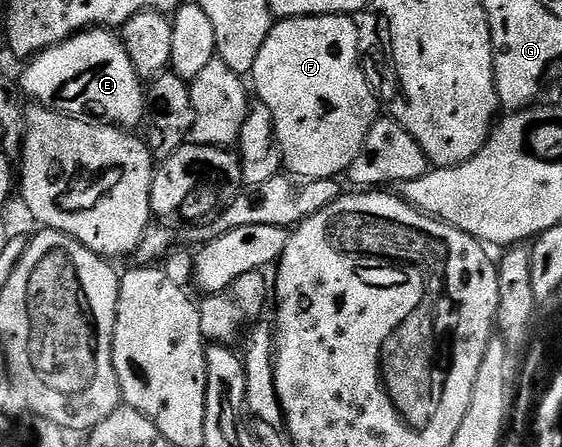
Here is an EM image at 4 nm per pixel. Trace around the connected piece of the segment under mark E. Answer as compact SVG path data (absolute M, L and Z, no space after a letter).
M89 28L30 57L26 61L27 69L24 70L23 82L21 81L22 95L27 98L32 96L36 105L54 108L57 112L79 114L82 113L82 108L88 108L92 117L102 118L127 130L134 129L134 124L142 125L145 120L145 84L130 60L124 41L115 35L114 31L106 28Z

